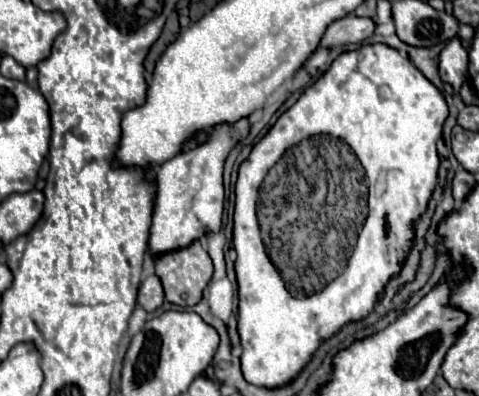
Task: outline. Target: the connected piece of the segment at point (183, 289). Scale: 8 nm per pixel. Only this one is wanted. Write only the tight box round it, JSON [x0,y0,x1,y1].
[156,241,214,307]

